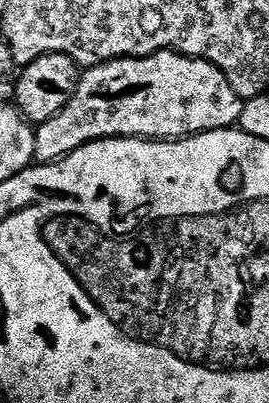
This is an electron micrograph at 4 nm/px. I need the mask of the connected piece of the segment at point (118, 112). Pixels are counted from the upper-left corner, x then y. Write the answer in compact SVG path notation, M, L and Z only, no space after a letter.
M161 49L159 53L153 53L147 57L121 57L115 61L105 61L102 65L89 66L89 68L79 76L78 86L72 95L72 99L68 103L68 107L64 107L52 119L48 119L43 125L39 125L35 128L34 138L36 139L36 151L34 152L34 160L38 163L60 161L62 158L67 157L72 151L76 151L81 145L87 145L93 141L103 141L109 137L144 137L148 141L176 141L180 137L195 137L196 135L207 133L208 131L229 129L238 125L243 104L242 98L236 95L236 91L232 91L232 87L224 75L224 71L220 71L220 67L216 67L212 63L208 63L199 57L186 57L182 53L175 53L172 49Z

